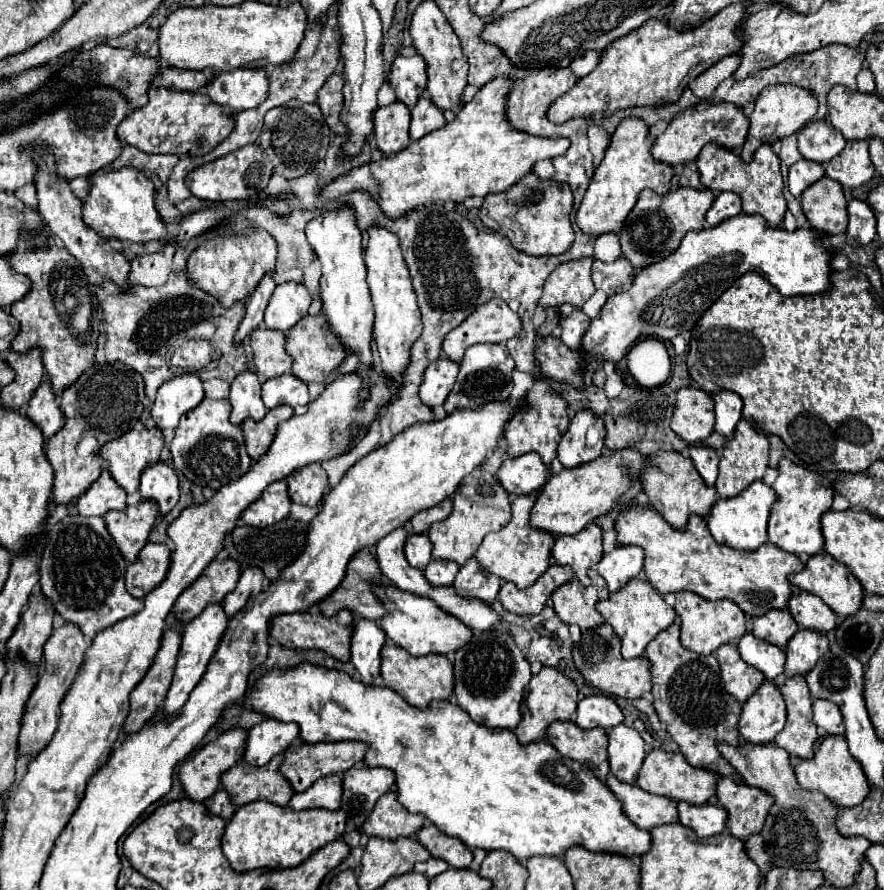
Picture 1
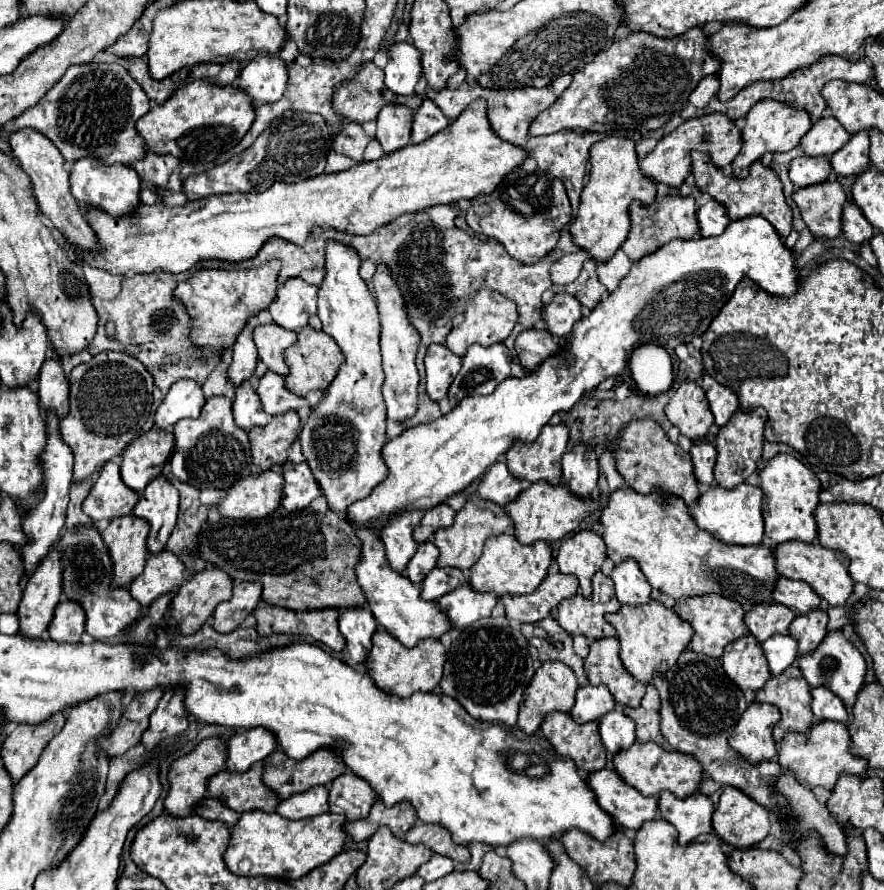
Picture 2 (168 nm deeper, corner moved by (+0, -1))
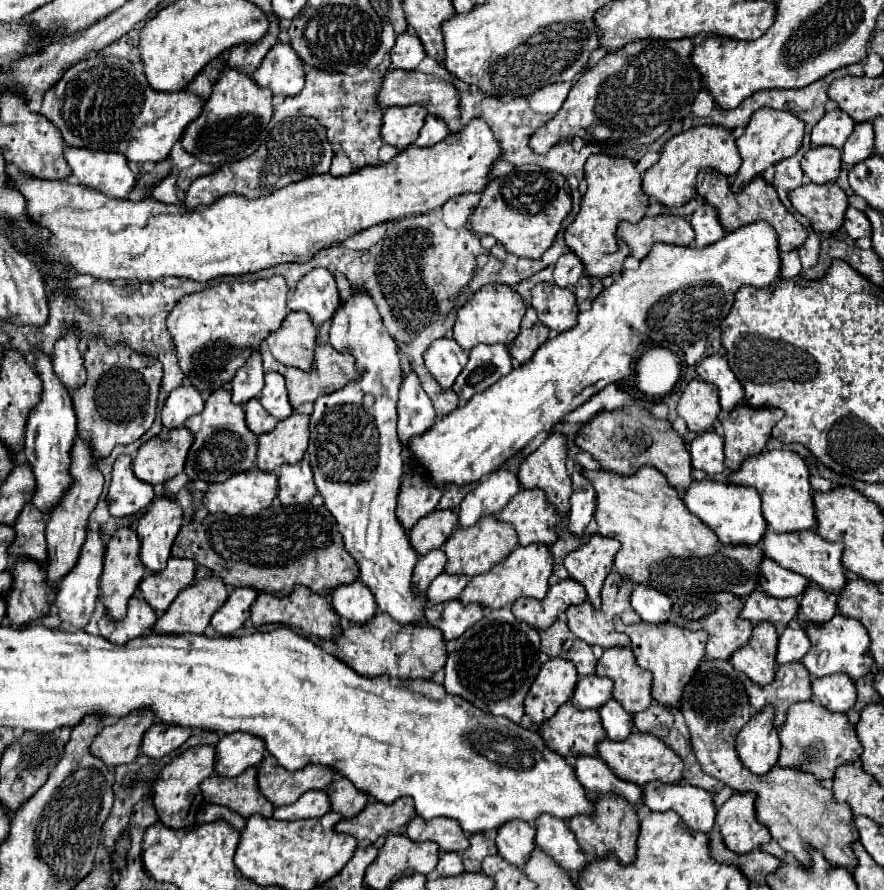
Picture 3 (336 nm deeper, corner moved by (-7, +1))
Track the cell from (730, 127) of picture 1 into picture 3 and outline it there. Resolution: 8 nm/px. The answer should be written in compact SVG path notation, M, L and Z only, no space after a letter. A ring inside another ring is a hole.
M698 125L666 141L658 163L642 175L642 189L650 199L654 197L664 207L680 207L694 197L696 175L700 169L716 169L722 175L732 177L736 175L740 163L736 139L728 133L728 129L720 129L718 125Z

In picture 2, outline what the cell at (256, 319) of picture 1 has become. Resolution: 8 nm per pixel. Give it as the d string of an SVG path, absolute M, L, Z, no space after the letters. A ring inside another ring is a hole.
M245 327L239 335L237 335L237 341L233 345L233 361L229 365L229 379L235 383L235 387L241 383L241 381L247 381L253 371L255 371L255 363L257 363L257 349L255 349L255 343L251 339L251 333L253 333L255 327Z

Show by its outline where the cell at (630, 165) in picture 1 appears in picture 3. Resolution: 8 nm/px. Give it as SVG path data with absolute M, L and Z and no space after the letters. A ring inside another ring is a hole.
M590 155L584 165L588 189L582 197L580 213L572 225L564 231L564 241L576 253L584 265L584 273L592 279L602 279L622 271L622 263L628 257L628 247L618 239L616 229L620 221L638 223L648 209L648 195L642 191L642 175L636 171L634 161L624 157Z

